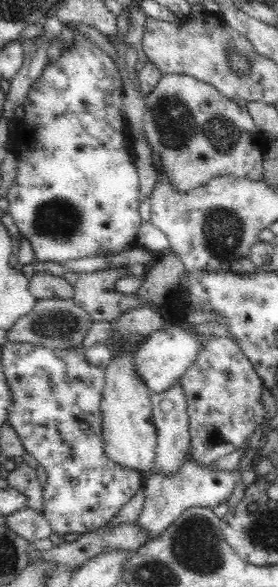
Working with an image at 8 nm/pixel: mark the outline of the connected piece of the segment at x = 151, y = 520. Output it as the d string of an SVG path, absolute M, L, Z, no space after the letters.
M190 455L187 456L180 470L173 477L160 475L154 468L151 475L143 477L143 488L141 490L144 491L144 508L142 508L135 524L146 535L146 541L155 539L165 533L167 528L171 527L175 520L183 515L188 508L200 506L213 510L221 503L227 502L239 480L240 472L238 468L231 472L224 472L212 469L212 465L198 467L198 464L194 463L194 459Z

